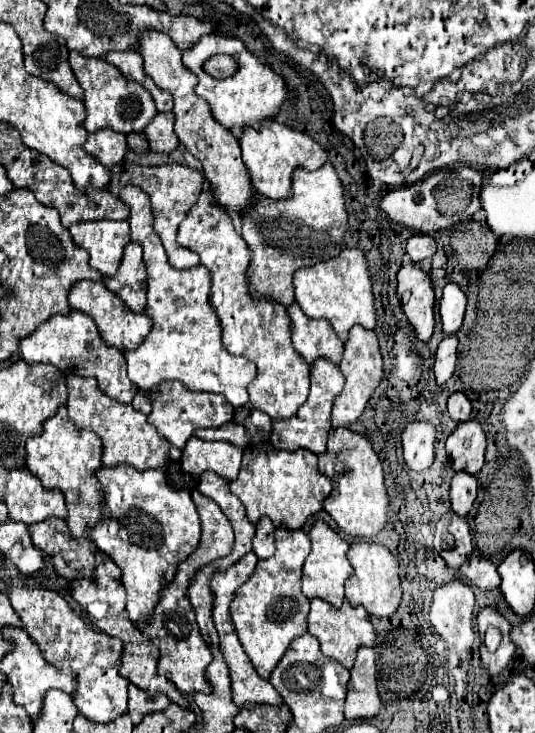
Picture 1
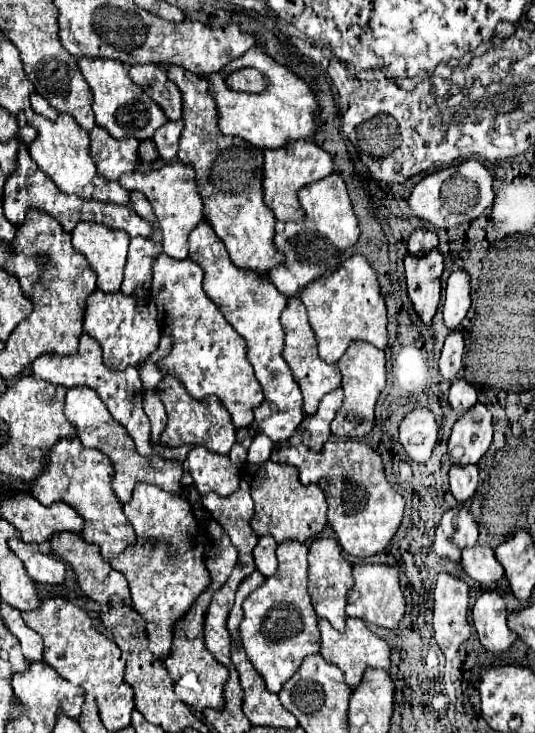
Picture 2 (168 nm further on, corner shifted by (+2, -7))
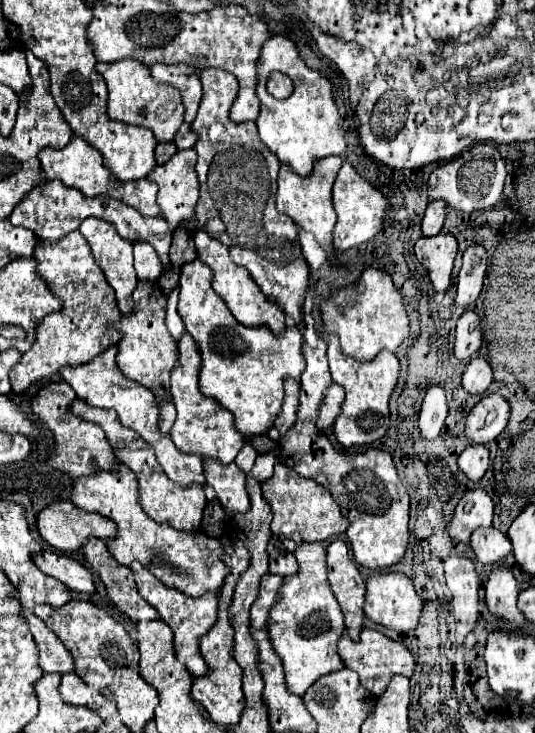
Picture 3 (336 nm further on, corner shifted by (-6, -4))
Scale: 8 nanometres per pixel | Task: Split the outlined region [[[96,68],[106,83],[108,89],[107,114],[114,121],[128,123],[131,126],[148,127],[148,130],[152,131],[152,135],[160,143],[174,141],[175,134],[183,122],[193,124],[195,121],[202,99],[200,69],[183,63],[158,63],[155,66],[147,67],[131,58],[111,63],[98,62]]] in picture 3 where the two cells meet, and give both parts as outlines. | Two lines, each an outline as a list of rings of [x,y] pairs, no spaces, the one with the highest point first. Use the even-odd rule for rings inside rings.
[[[136,59],[98,62],[96,68],[108,89],[107,114],[111,119],[131,126],[148,127],[160,143],[174,141],[184,122],[184,105],[178,89],[168,83],[157,82],[151,75],[150,67],[136,62]]]
[[[158,63],[150,70],[157,82],[168,83],[178,89],[184,105],[184,122],[193,124],[202,99],[200,69],[183,63]]]

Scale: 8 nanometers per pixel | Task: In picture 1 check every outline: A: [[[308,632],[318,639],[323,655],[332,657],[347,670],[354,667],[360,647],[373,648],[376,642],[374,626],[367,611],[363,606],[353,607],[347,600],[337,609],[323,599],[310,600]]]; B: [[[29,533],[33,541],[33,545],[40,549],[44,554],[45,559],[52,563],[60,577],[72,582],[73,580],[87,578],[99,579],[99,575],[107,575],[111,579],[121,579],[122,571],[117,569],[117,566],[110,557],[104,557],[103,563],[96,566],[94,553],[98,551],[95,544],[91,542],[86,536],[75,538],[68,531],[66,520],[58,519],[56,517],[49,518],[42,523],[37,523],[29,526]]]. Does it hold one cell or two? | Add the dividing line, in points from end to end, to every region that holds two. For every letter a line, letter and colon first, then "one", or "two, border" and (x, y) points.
A: one
B: one

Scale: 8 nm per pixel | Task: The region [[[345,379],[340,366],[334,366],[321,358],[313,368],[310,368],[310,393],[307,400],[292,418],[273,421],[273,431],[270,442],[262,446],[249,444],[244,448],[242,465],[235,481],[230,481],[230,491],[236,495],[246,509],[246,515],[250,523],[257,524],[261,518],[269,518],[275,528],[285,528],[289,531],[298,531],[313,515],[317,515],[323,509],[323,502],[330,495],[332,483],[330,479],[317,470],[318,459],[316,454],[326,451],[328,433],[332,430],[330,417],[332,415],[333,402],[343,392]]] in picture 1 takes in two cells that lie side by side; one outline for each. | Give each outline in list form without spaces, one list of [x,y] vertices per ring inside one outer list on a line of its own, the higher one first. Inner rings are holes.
[[[321,358],[313,368],[310,368],[310,393],[307,400],[292,418],[273,421],[273,431],[270,435],[270,444],[277,449],[285,451],[298,451],[308,449],[313,453],[320,454],[326,451],[328,433],[332,430],[330,417],[332,415],[333,402],[343,392],[345,379],[340,366],[334,366]]]
[[[266,442],[262,446],[249,444],[244,448],[242,465],[235,481],[230,481],[230,491],[236,495],[246,509],[246,515],[250,523],[257,524],[261,518],[269,518],[275,528],[285,528],[289,531],[298,531],[313,515],[317,515],[323,509],[323,502],[330,495],[332,483],[330,479],[317,470],[318,459],[316,453],[308,449],[298,451],[285,451],[277,449]]]

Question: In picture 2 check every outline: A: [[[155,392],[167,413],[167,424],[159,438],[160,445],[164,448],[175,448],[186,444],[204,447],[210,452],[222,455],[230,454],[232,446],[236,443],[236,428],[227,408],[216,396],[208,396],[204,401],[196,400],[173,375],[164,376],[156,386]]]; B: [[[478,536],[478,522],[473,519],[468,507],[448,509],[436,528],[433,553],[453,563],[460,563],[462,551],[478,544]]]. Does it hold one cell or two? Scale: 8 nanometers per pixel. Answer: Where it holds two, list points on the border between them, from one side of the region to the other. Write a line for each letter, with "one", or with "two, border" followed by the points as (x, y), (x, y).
A: one
B: one

